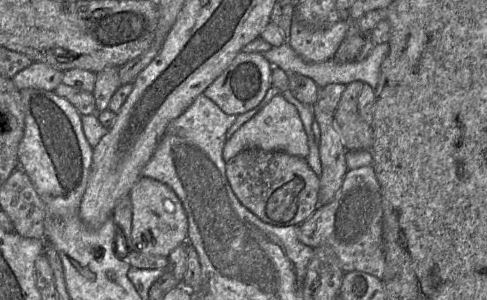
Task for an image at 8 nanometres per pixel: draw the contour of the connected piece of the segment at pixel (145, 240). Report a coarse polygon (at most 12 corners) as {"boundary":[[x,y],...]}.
{"boundary":[[141,176],[131,189],[132,249],[188,244],[176,193]]}

